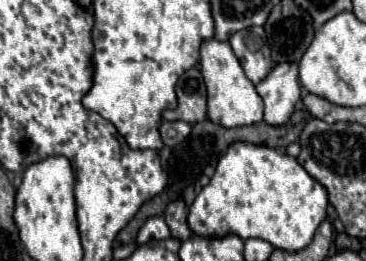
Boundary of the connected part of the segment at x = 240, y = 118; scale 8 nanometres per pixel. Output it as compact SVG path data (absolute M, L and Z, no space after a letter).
M215 38L203 40L203 44L201 44L201 74L203 74L205 86L207 86L207 100L209 100L207 102L207 116L209 116L211 122L223 124L225 128L235 128L235 126L249 126L249 124L255 124L255 122L263 120L263 100L255 92L253 82L245 76L245 72L239 64L237 56L233 54L229 42L219 42Z

